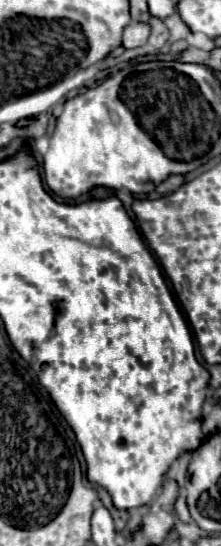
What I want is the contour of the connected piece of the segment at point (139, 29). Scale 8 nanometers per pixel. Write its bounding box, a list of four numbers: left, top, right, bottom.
[122,23,150,49]

